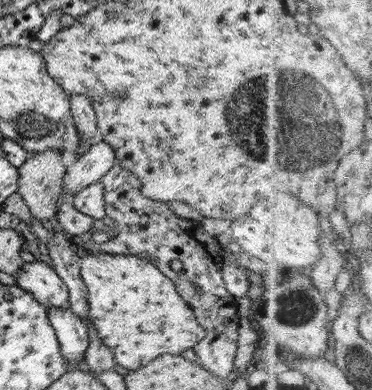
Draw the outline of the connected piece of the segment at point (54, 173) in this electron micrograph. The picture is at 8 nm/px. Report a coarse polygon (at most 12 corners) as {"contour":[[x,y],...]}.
{"contour":[[59,150],[34,152],[17,168],[16,192],[50,225],[66,167]]}

